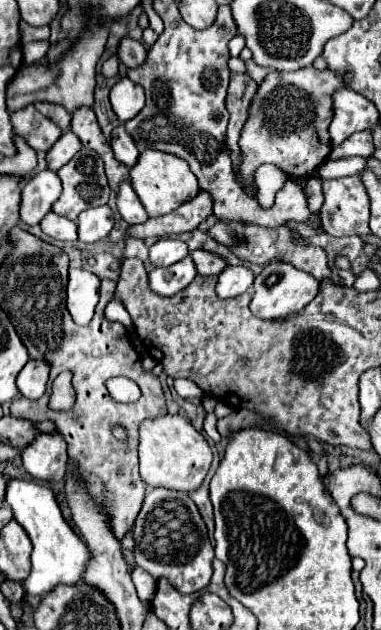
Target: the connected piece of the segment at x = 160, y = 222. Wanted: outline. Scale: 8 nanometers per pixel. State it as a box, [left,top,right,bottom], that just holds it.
[127,192,213,238]

